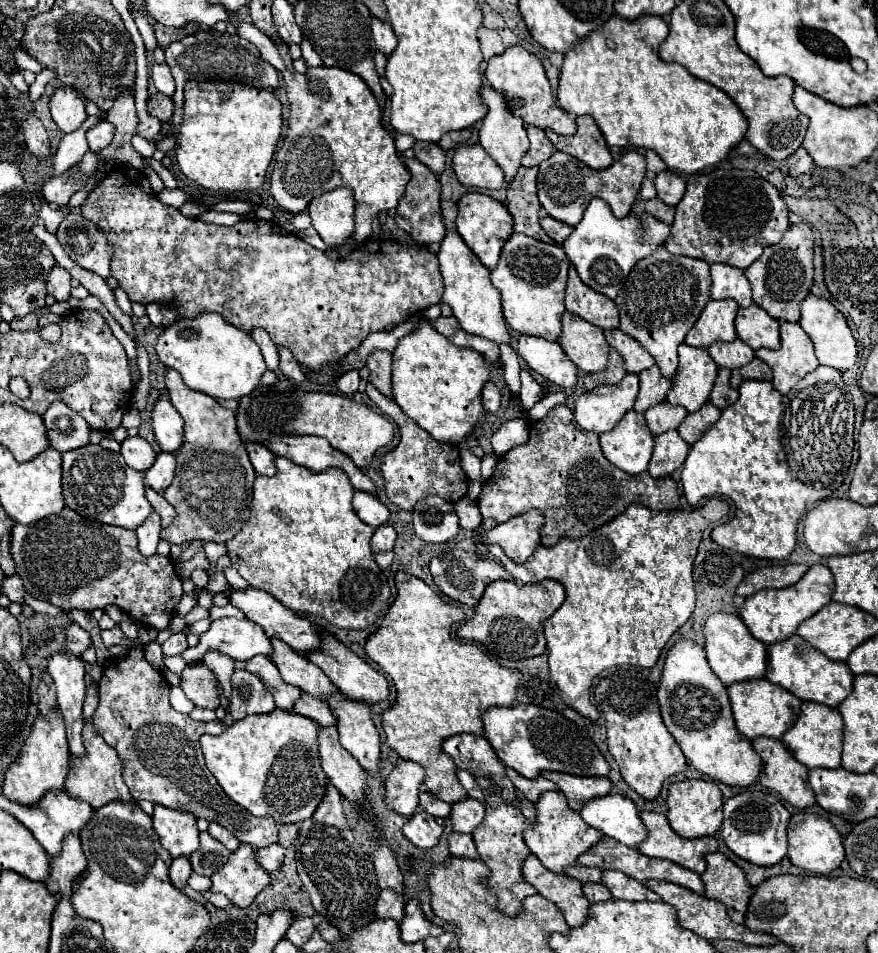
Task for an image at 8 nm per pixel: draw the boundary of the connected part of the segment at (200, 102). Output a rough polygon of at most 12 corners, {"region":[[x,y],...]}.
{"region":[[186,83],[180,171],[264,183],[282,135],[272,91]]}

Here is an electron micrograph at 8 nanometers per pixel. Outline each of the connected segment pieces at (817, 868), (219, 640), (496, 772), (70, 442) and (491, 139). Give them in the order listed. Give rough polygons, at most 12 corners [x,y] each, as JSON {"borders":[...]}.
{"borders":[[[810,811],[788,823],[788,859],[828,875],[844,861],[842,835]],[[212,621],[186,663],[218,649],[238,661],[272,657],[270,637],[256,623]],[[480,735],[444,741],[458,769],[488,777],[502,799],[518,805],[516,789],[492,745]],[[66,403],[44,413],[50,445],[60,453],[90,443],[90,425]],[[480,89],[488,107],[480,145],[512,181],[528,137],[504,93]]]}

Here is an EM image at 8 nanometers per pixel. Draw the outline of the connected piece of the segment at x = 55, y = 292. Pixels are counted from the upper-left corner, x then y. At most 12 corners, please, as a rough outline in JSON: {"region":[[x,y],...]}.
{"region":[[54,267],[48,293],[56,301],[70,299],[70,273]]}

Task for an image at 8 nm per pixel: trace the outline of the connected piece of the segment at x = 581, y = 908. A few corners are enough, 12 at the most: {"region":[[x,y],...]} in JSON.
{"region":[[536,855],[524,879],[554,901],[570,927],[588,919],[582,883],[546,869]]}

